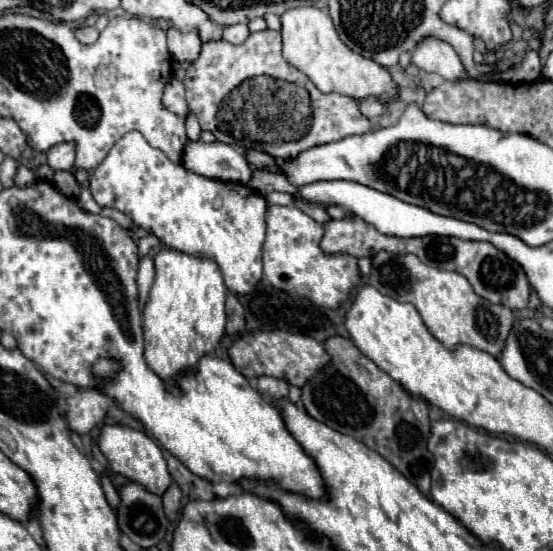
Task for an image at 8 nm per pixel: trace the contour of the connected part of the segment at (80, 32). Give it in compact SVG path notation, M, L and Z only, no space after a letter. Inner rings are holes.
M84 27L84 29L76 29L76 39L84 45L92 45L98 39L98 31L94 27Z

